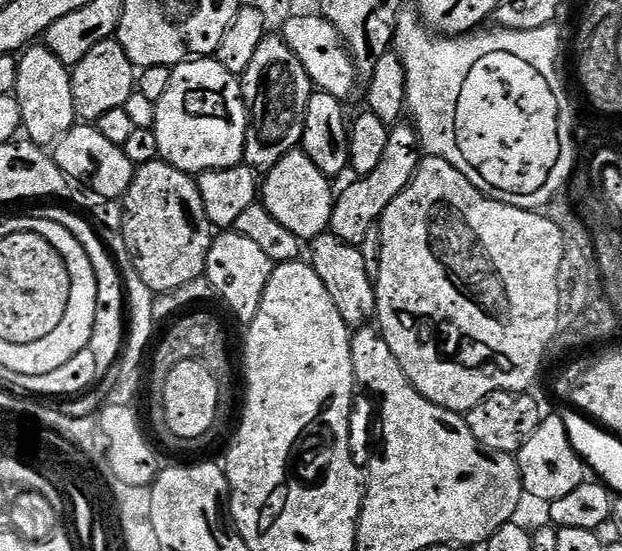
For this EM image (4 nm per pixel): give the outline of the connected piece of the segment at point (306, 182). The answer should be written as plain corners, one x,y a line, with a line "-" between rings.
294,150
264,173
259,196
275,222
291,230
298,240
311,242
329,231
335,199
335,188
329,184
332,184
330,177
325,176
303,150

